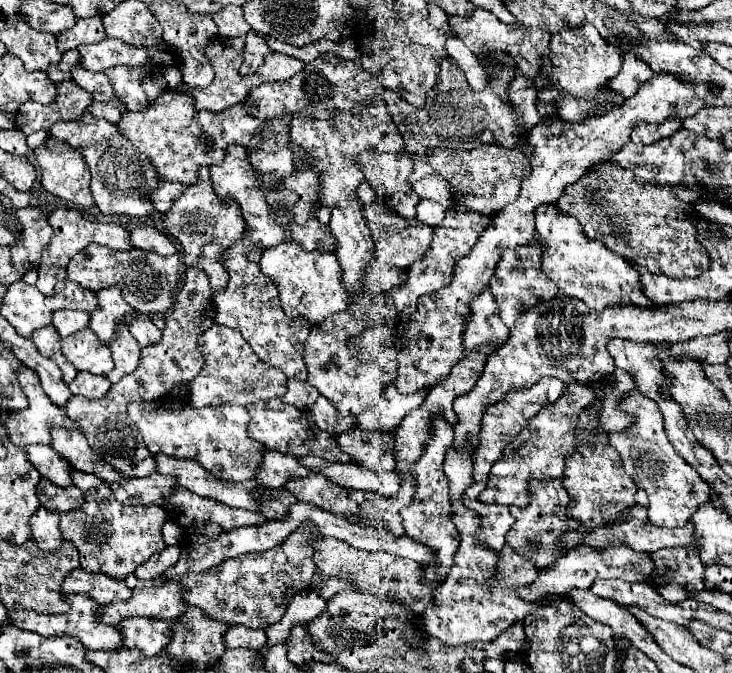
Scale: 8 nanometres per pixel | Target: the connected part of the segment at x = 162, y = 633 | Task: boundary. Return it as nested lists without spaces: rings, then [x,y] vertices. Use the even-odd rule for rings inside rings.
[[[127,618],[121,622],[119,632],[123,636],[123,648],[137,648],[145,656],[157,656],[171,640],[173,622]]]

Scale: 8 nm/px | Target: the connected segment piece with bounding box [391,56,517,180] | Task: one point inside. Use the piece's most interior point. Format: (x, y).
(450, 119)

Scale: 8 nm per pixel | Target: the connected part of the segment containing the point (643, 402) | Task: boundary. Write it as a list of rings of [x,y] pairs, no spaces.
[[[633,390],[627,396],[623,396],[619,408],[631,414],[635,422],[623,432],[609,434],[609,442],[621,454],[625,472],[633,478],[633,482],[641,490],[647,492],[649,496],[647,516],[651,524],[657,524],[659,528],[677,528],[681,524],[687,524],[693,512],[709,500],[709,492],[711,492],[709,484],[677,454],[673,444],[667,440],[663,416],[657,404],[653,404],[653,400]]]

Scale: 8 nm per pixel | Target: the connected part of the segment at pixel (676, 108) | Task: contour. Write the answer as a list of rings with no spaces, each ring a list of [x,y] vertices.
[[[655,74],[649,82],[641,84],[639,92],[633,98],[627,98],[621,108],[613,108],[603,116],[595,116],[581,124],[555,120],[553,124],[549,122],[549,124],[535,126],[527,134],[525,144],[521,144],[521,148],[525,148],[529,156],[531,174],[521,182],[519,198],[495,214],[493,224],[481,234],[481,238],[475,242],[471,252],[457,262],[453,282],[431,296],[423,296],[417,304],[413,318],[405,324],[405,332],[401,336],[405,344],[403,348],[405,356],[399,356],[399,366],[397,366],[399,376],[395,380],[395,388],[401,394],[429,390],[433,384],[439,384],[445,376],[449,376],[451,368],[465,358],[463,334],[465,334],[465,316],[469,316],[469,300],[473,300],[475,292],[481,294],[487,288],[501,250],[527,244],[527,240],[535,234],[533,220],[535,220],[535,208],[539,204],[557,202],[565,186],[575,184],[603,156],[619,152],[623,144],[629,142],[629,134],[635,124],[639,122],[659,124],[673,114],[679,116],[679,120],[685,120],[697,114],[697,110],[701,108],[705,108],[705,102],[693,92],[693,84],[685,84],[681,78],[673,74]]]

